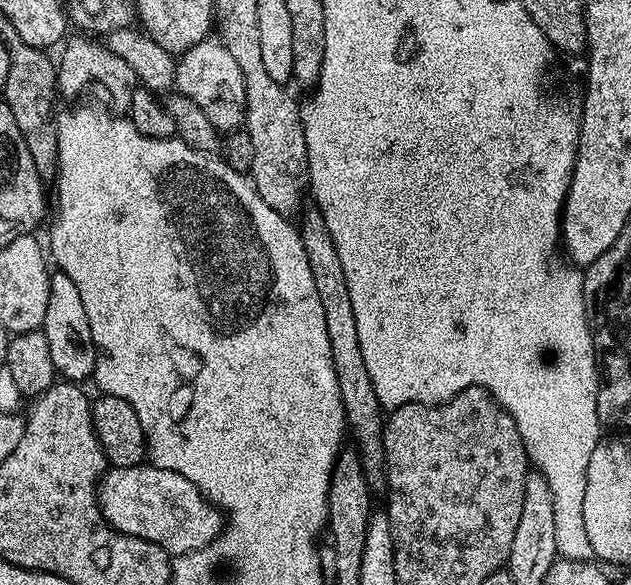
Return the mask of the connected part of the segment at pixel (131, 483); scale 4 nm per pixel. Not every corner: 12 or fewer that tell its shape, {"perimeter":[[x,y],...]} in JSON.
{"perimeter":[[104,470],[113,530],[172,557],[218,540],[224,512],[187,476]]}

